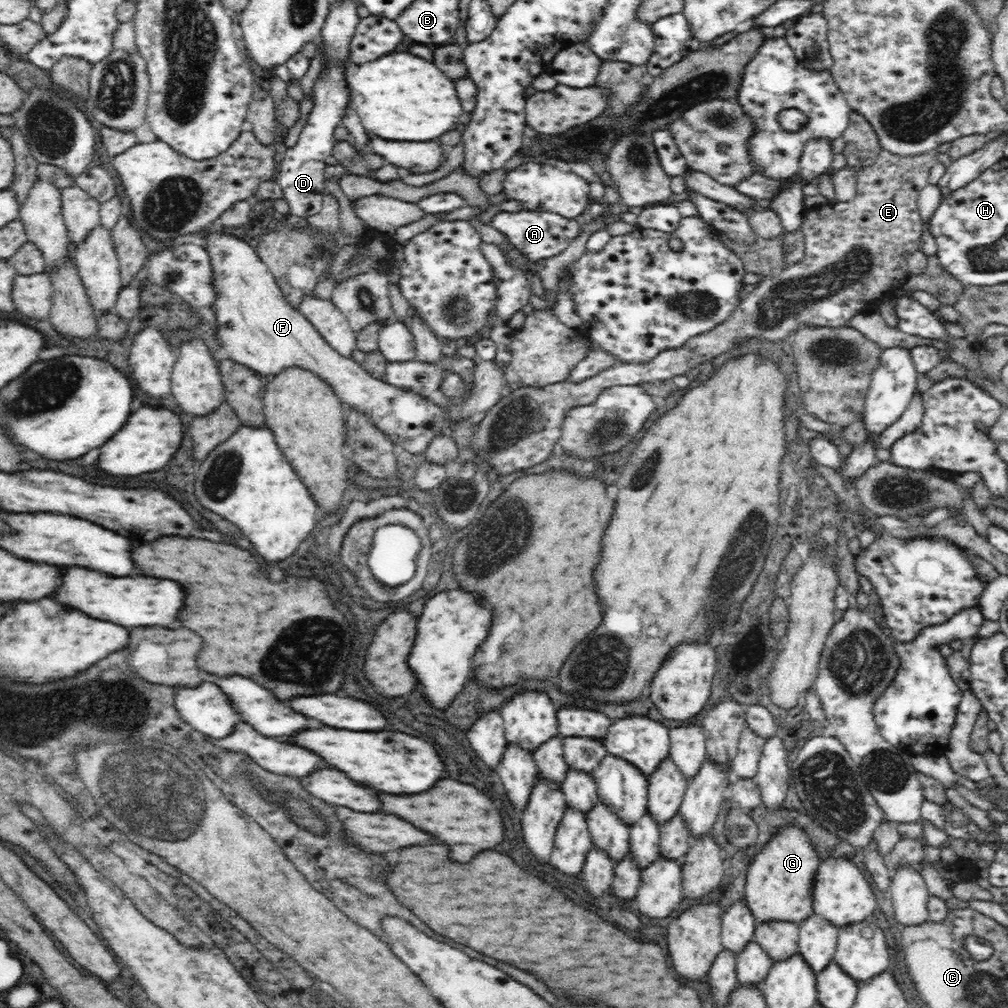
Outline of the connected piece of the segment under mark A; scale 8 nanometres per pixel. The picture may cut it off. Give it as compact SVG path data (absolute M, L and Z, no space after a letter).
M522 209L518 212L499 211L493 216L489 225L504 234L508 242L528 260L536 263L564 252L570 243L581 234L580 224L582 222L581 217L565 217L544 209L539 211Z

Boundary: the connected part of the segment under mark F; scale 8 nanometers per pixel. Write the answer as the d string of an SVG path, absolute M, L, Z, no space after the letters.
M210 232L205 249L211 262L212 290L216 290L213 303L218 324L214 332L228 352L228 358L269 378L293 365L310 369L332 385L338 399L346 403L348 409L358 409L368 415L378 429L390 436L390 441L402 445L404 450L412 454L426 452L430 441L441 434L444 422L458 422L475 412L488 411L502 398L506 376L504 366L496 360L476 361L470 395L457 405L430 403L427 397L377 380L353 358L335 351L302 315L301 309L290 304L269 265L248 242L232 234Z

